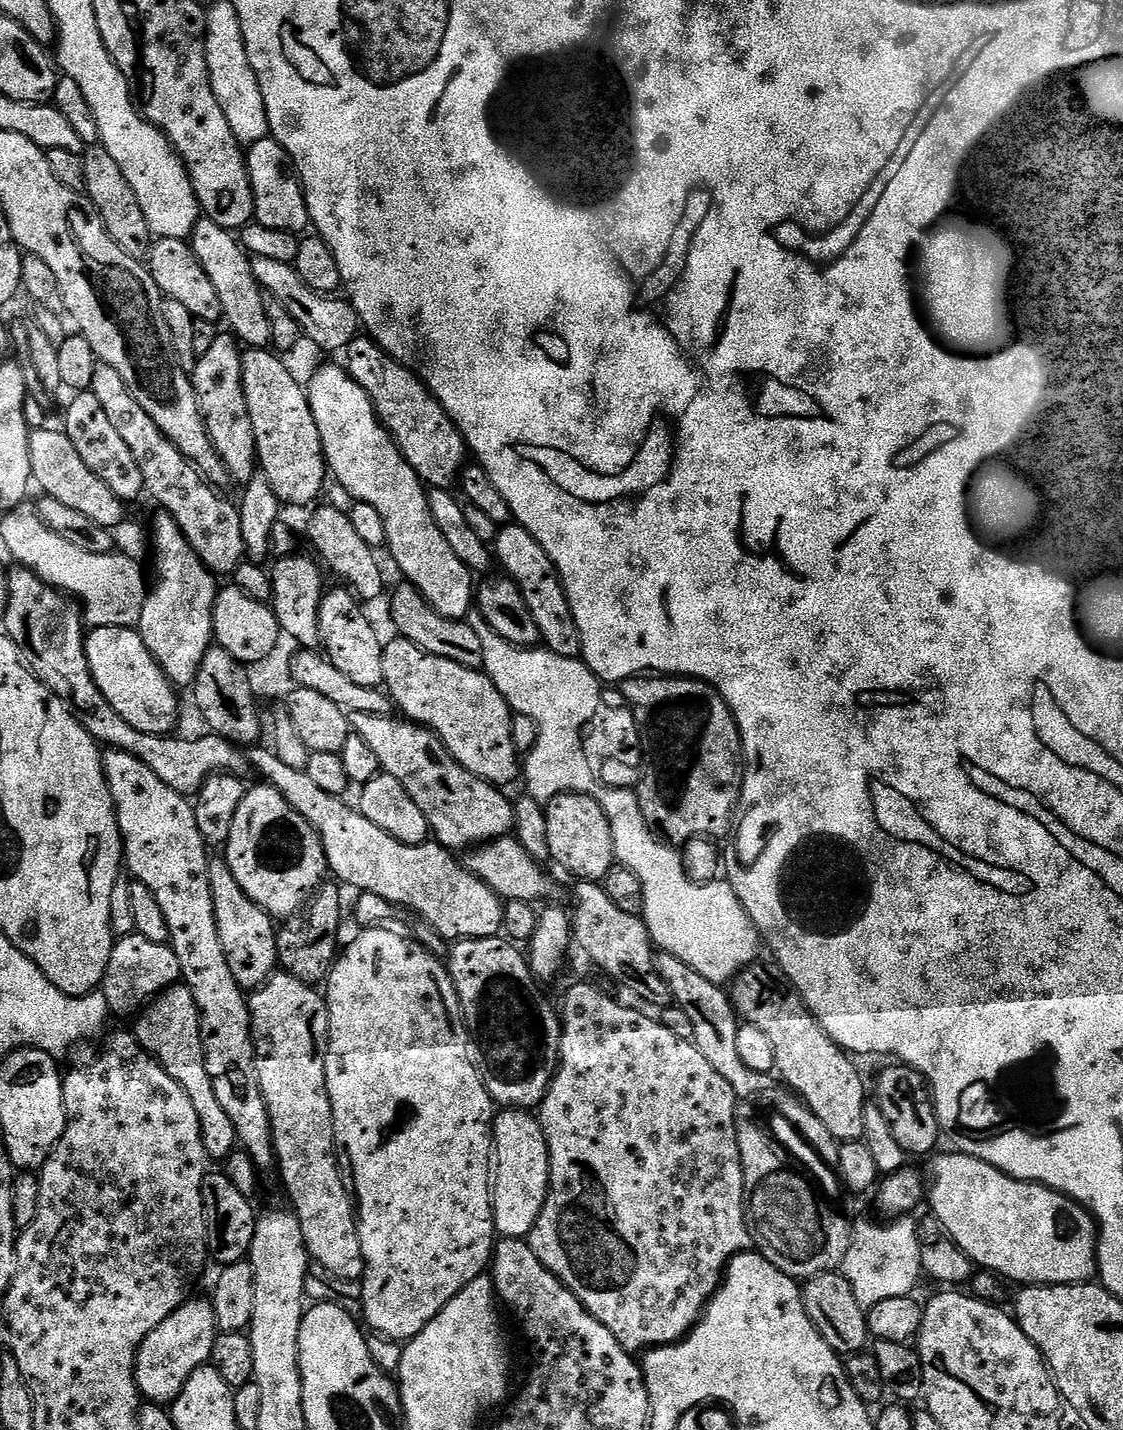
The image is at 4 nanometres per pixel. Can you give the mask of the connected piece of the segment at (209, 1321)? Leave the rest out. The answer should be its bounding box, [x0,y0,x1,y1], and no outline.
[134,1299,218,1402]

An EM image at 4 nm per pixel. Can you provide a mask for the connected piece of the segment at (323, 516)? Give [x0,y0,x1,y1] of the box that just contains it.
[308,504,384,601]

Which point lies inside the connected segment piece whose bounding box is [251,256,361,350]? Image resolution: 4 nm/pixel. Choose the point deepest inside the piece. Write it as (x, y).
(329, 322)

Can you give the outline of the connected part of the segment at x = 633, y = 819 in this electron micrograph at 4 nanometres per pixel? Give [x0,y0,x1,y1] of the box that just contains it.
[599,790,762,985]

